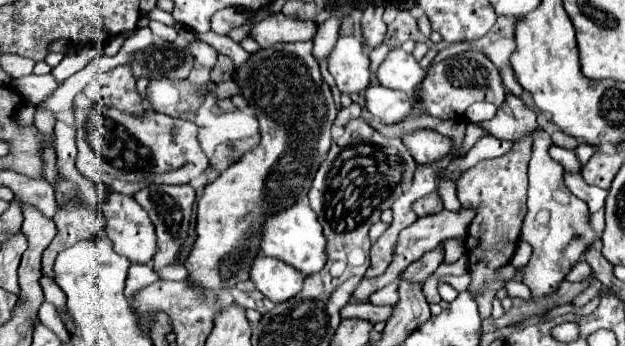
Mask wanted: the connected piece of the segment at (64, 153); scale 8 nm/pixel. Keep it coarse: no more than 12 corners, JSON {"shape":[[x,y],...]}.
{"shape":[[56,122],[56,238],[44,274],[58,252],[104,230],[104,194],[76,170],[76,132]]}

